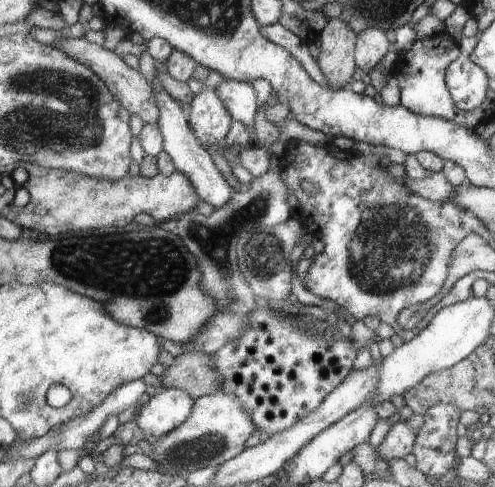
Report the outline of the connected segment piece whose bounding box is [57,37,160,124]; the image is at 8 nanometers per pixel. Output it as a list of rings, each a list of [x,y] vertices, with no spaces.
[[[83,37],[78,38],[61,38],[57,47],[67,52],[69,56],[74,57],[77,61],[82,61],[87,68],[92,68],[94,73],[107,84],[115,98],[131,112],[139,116],[145,124],[155,124],[160,118],[160,108],[157,100],[153,98],[153,86],[151,82],[141,74],[139,69],[129,66],[125,59],[116,51],[109,50],[103,45],[95,44],[85,40]]]

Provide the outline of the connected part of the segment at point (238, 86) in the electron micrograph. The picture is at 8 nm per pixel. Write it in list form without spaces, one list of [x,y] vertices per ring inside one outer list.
[[[226,79],[217,86],[217,92],[223,104],[227,105],[227,110],[231,112],[233,120],[241,122],[253,138],[252,119],[257,114],[257,100],[259,100],[253,84]]]

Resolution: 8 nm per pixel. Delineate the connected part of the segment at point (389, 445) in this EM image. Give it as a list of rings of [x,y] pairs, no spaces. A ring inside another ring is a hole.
[[[406,421],[398,422],[388,431],[377,448],[377,454],[390,467],[391,460],[397,460],[397,458],[404,460],[405,456],[413,452],[416,440],[417,431],[411,428]]]

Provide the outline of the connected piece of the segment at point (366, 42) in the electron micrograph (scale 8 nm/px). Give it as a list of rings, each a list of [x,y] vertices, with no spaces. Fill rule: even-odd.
[[[368,28],[358,34],[356,63],[358,68],[369,72],[383,60],[389,51],[389,38],[382,28]]]

